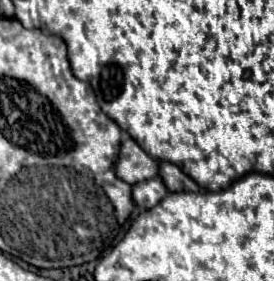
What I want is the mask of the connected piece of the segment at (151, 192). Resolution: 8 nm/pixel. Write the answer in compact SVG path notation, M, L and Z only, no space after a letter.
M159 177L133 185L133 201L143 209L151 209L151 205L157 205L167 193L169 191Z

